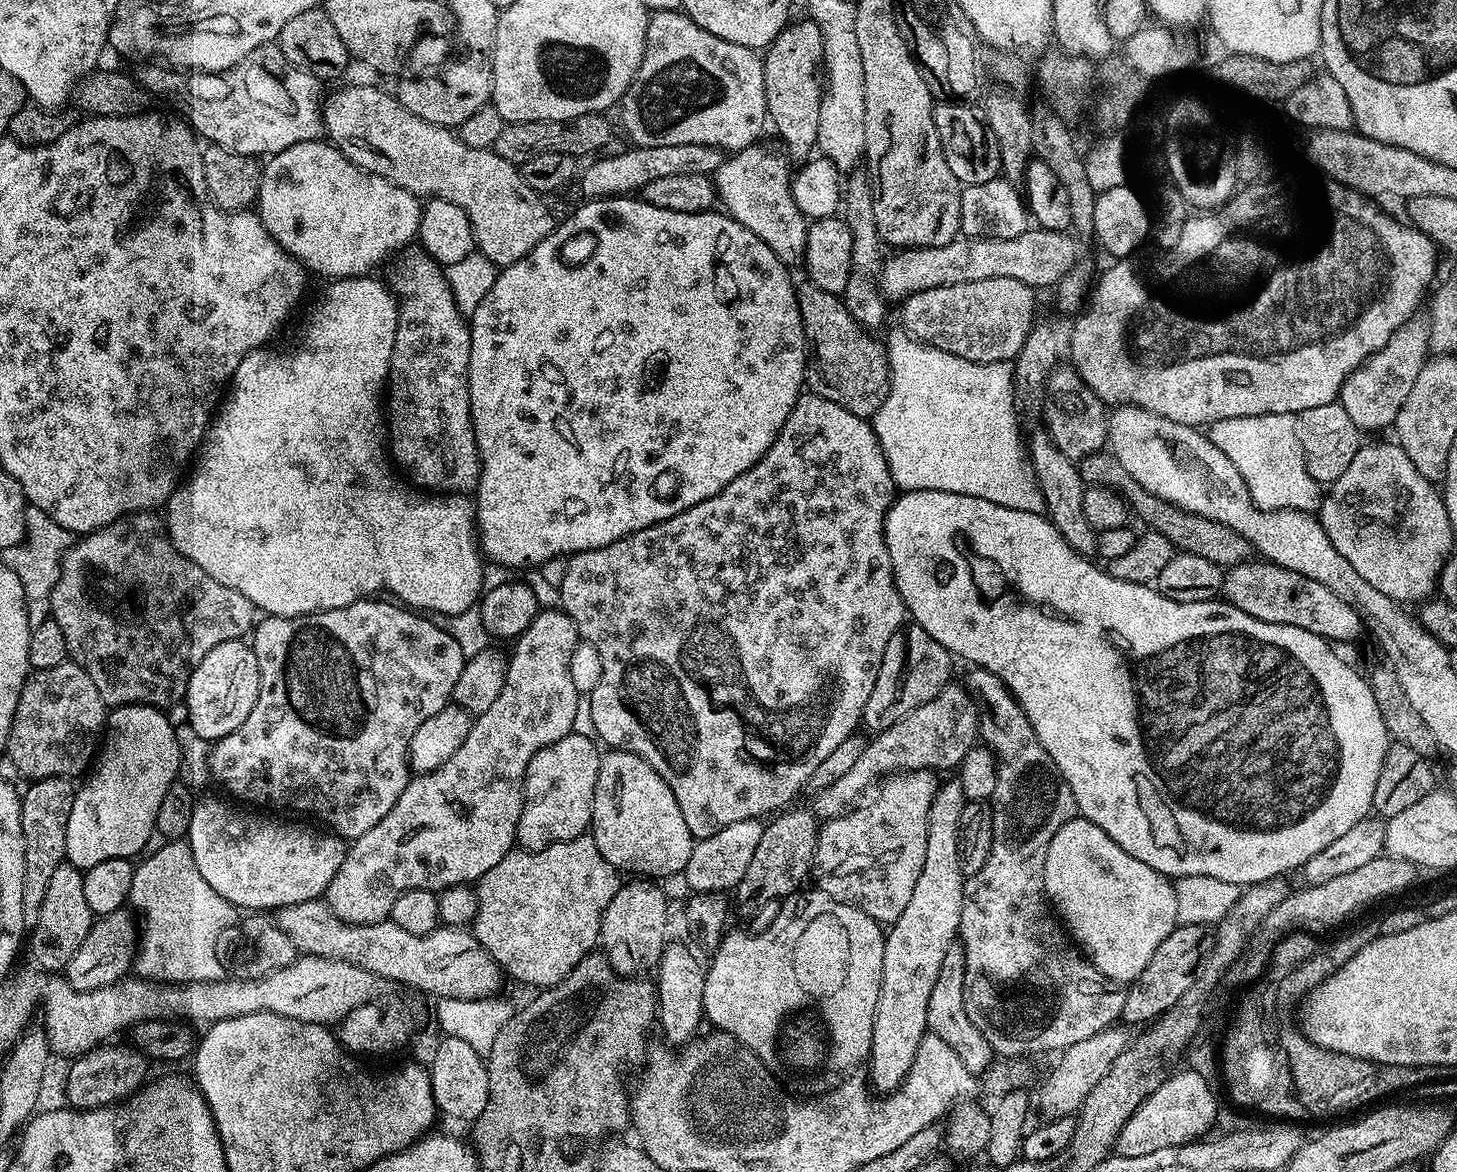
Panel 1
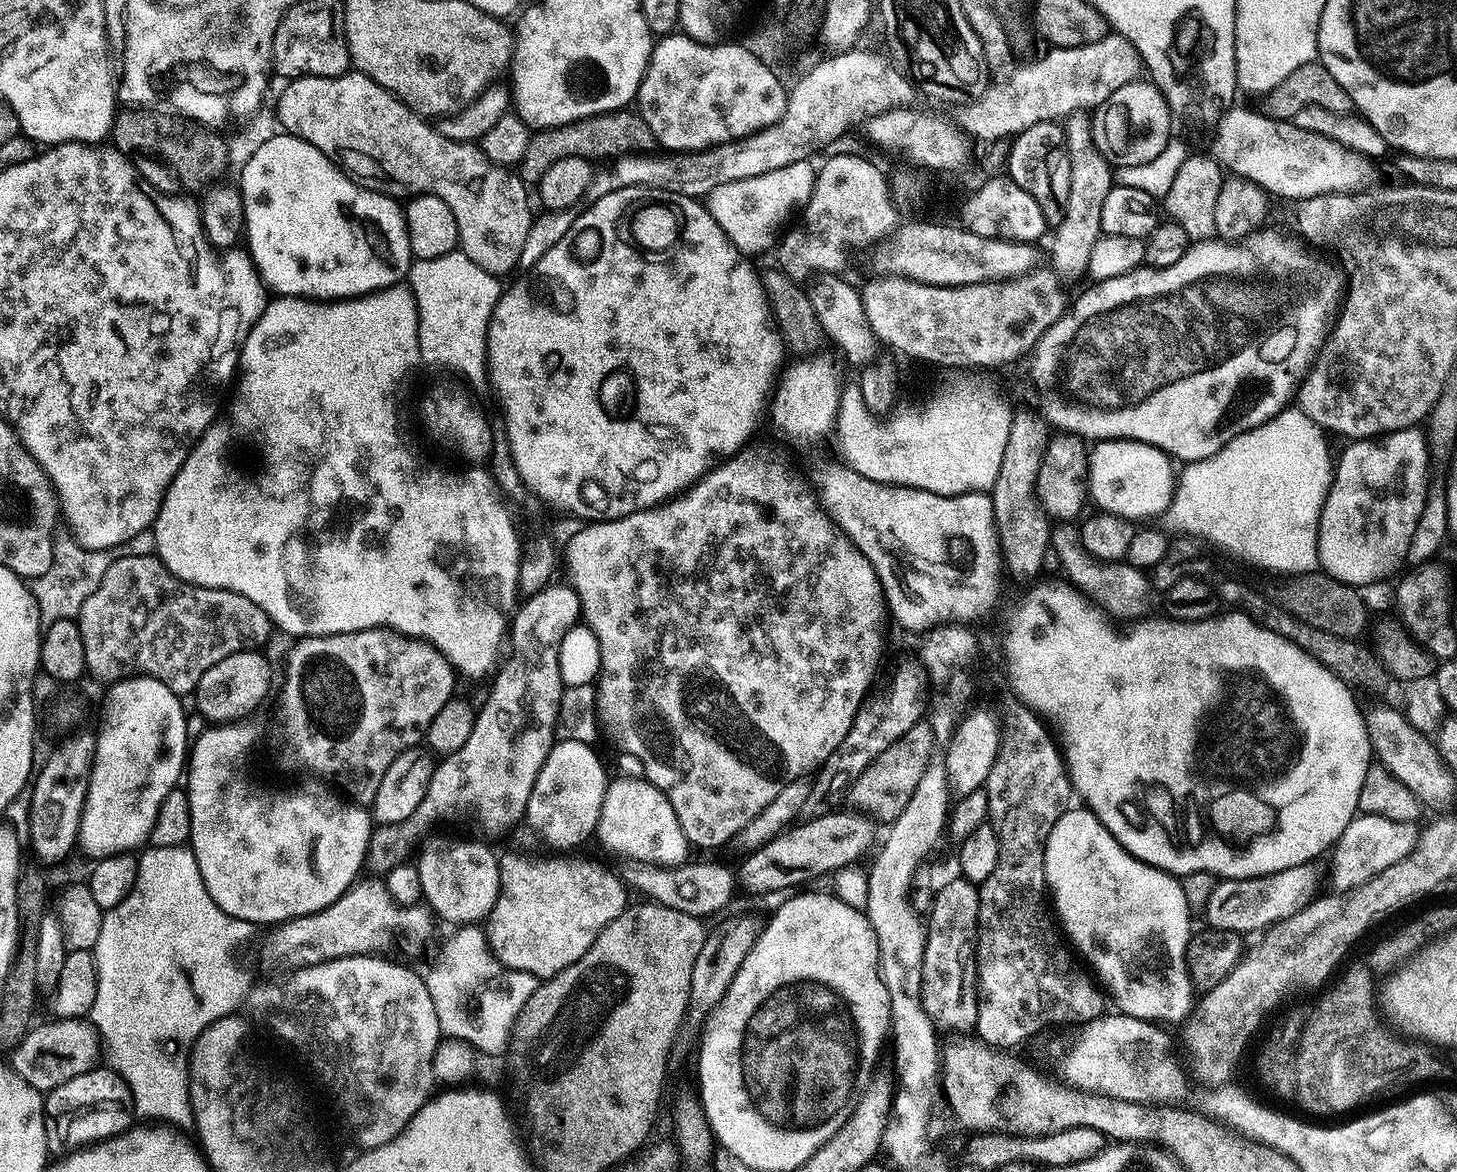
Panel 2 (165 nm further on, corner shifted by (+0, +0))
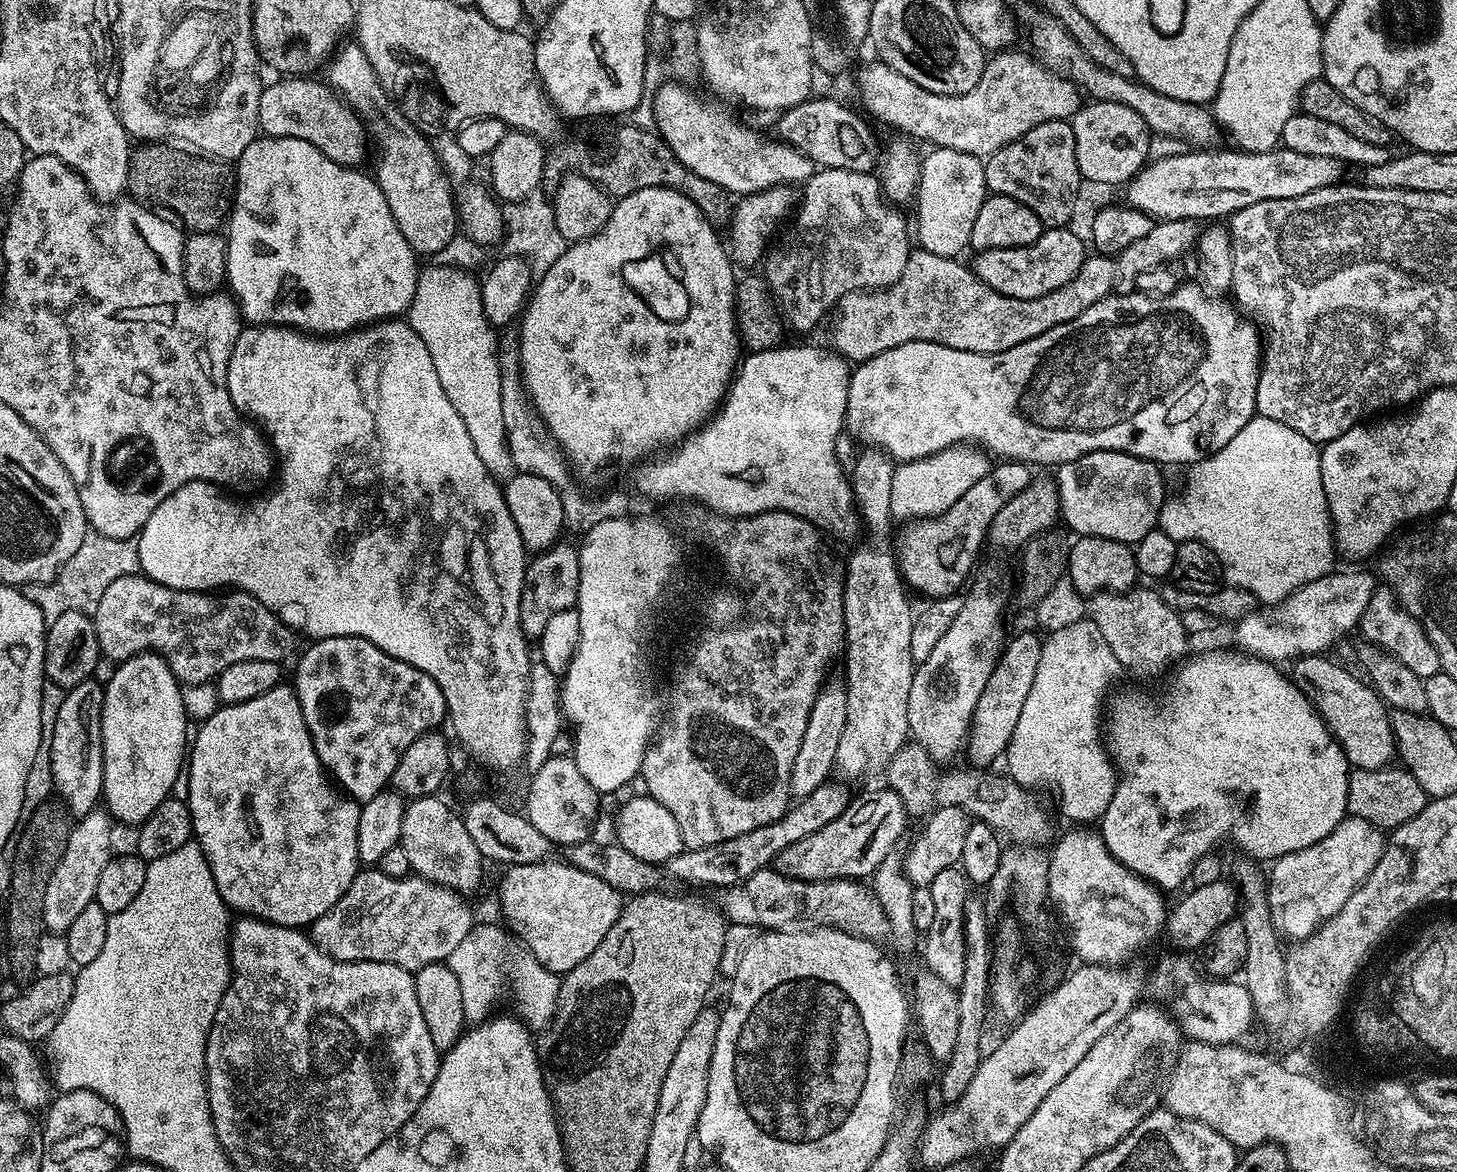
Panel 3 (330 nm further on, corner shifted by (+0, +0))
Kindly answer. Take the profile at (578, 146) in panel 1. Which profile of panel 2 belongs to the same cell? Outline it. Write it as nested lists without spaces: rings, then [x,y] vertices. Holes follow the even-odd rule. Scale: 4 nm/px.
[[[621,110],[619,112],[603,112],[597,116],[587,116],[557,128],[542,128],[533,131],[528,138],[525,153],[518,165],[518,175],[528,186],[540,183],[542,174],[554,166],[554,162],[562,162],[562,158],[582,158],[593,162],[608,162],[618,156],[631,154],[648,154],[657,147],[650,126],[641,118],[639,111]]]

